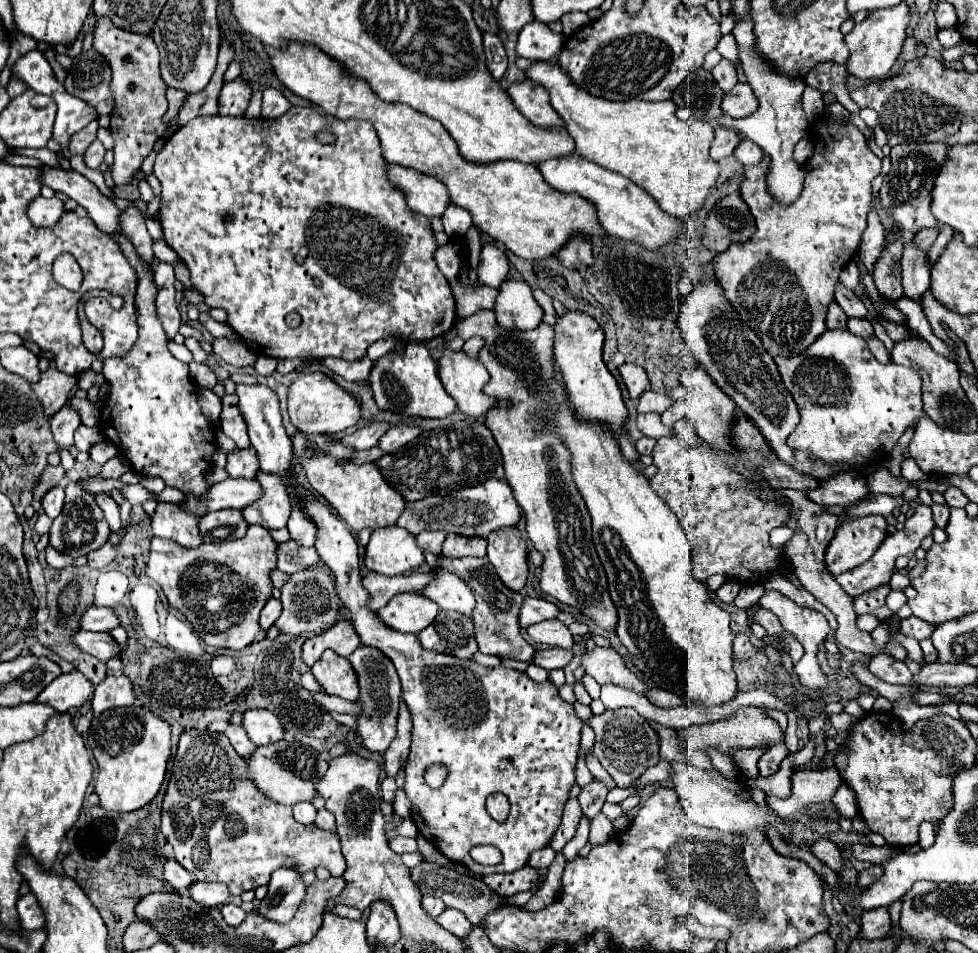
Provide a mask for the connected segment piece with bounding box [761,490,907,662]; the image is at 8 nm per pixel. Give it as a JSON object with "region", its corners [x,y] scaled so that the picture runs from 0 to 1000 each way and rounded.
{"region":[[[782,514],[782,516],[778,516],[778,523],[784,525],[784,527],[794,525],[794,523],[805,523],[803,527],[809,531],[809,537],[807,537],[807,546],[805,546],[803,552],[807,552],[811,556],[811,562],[809,562],[807,569],[803,569],[801,581],[805,583],[805,588],[809,588],[809,598],[813,600],[813,604],[817,607],[821,617],[825,617],[839,634],[844,634],[854,644],[854,648],[858,653],[858,659],[854,661],[856,676],[860,680],[868,680],[868,682],[880,684],[880,686],[884,686],[889,690],[897,688],[897,686],[909,686],[915,693],[923,695],[927,690],[927,684],[925,684],[925,680],[919,674],[907,674],[903,680],[897,680],[893,669],[891,669],[891,665],[876,659],[876,644],[872,640],[872,627],[866,621],[862,621],[862,617],[858,617],[854,607],[844,596],[842,583],[844,583],[844,577],[846,577],[846,571],[852,567],[852,560],[854,560],[854,554],[856,554],[856,544],[852,539],[844,539],[842,531],[825,525],[825,520],[821,516],[813,516],[813,514]]]}

